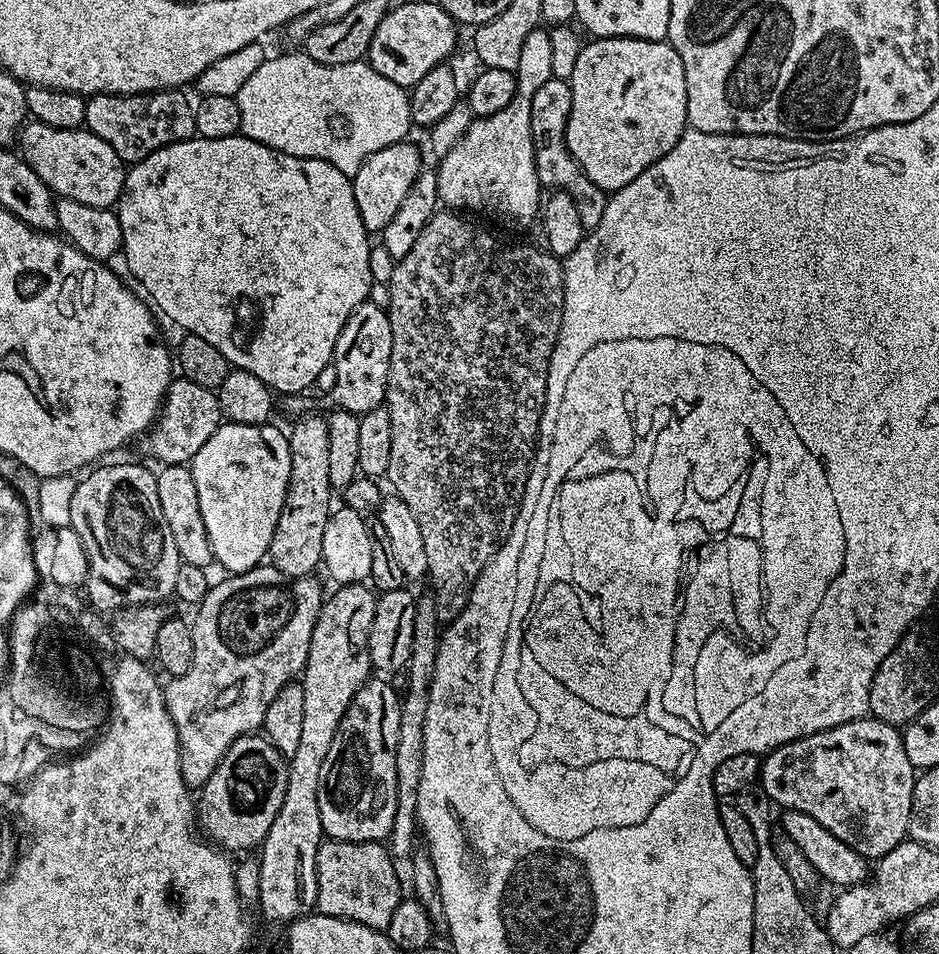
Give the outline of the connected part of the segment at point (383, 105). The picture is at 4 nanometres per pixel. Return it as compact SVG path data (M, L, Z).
M304 50L288 52L285 56L272 54L246 79L235 97L240 115L239 135L282 150L282 154L325 160L349 177L358 174L362 162L366 162L370 154L378 154L378 150L386 150L386 146L401 143L407 137L404 135L414 128L409 93L398 86L398 82L382 78L382 74L364 60L330 66L314 62Z

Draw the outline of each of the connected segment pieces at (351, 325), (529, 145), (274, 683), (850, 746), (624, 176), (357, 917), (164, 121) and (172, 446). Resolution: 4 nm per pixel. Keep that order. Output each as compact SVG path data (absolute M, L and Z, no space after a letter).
M373 302L357 306L354 314L346 318L342 334L334 346L332 365L335 369L334 388L327 393L332 399L333 409L341 408L347 412L363 414L381 407L388 394L388 375L390 374L390 318L383 307Z
M537 26L523 43L515 70L516 93L510 98L510 106L498 110L498 114L473 119L457 144L439 157L440 168L435 169L437 194L445 209L461 214L481 212L484 216L497 216L516 224L528 224L531 220L533 223L537 219L542 207L542 185L534 162L530 106L534 90L538 90L542 82L553 79L548 35L543 27Z
M257 566L251 568L249 572L237 572L224 579L228 580L222 581L221 584L213 583L209 587L206 598L195 609L196 620L193 619L191 621L192 637L194 638L194 662L190 662L190 670L186 670L186 674L181 676L171 677L167 681L169 684L166 684L164 688L166 711L170 714L170 718L174 722L174 730L178 734L183 780L186 781L189 789L192 790L200 790L203 787L218 764L222 762L223 755L226 754L236 739L255 733L263 725L266 706L270 706L270 702L274 702L274 694L278 694L278 690L282 690L282 686L293 683L303 673L304 663L310 650L310 638L314 634L314 622L318 618L322 603L320 584L312 576L293 578L282 574L277 568Z
M875 718L851 720L842 726L822 730L778 746L763 757L758 777L773 805L790 811L802 811L830 830L835 838L853 847L865 858L884 856L908 836L912 795L917 769L906 758L906 746L901 729Z
M629 36L589 39L581 47L570 83L572 101L568 123L564 126L564 145L586 178L605 194L634 182L634 178L638 178L642 170L654 166L689 127L686 70L682 70L678 50L663 40L639 40Z
M325 838L316 848L318 898L315 911L321 916L333 916L341 922L351 922L387 930L394 910L402 899L397 861L383 843L346 842Z
M169 90L166 92L144 92L141 96L90 96L86 100L86 118L84 124L87 131L93 132L102 142L109 144L123 160L125 165L137 164L140 160L146 159L154 150L165 148L171 144L177 144L183 140L190 140L196 136L196 113L193 101L184 97L185 93L180 90Z
M183 378L173 379L164 395L164 406L160 410L155 424L144 433L139 441L140 448L148 456L157 460L157 465L188 464L202 450L210 434L214 434L222 423L220 397L213 389L198 386Z

